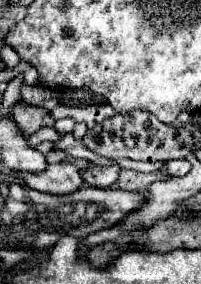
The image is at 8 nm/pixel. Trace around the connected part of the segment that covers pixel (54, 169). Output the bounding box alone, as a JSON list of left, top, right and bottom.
[17,162,83,194]

